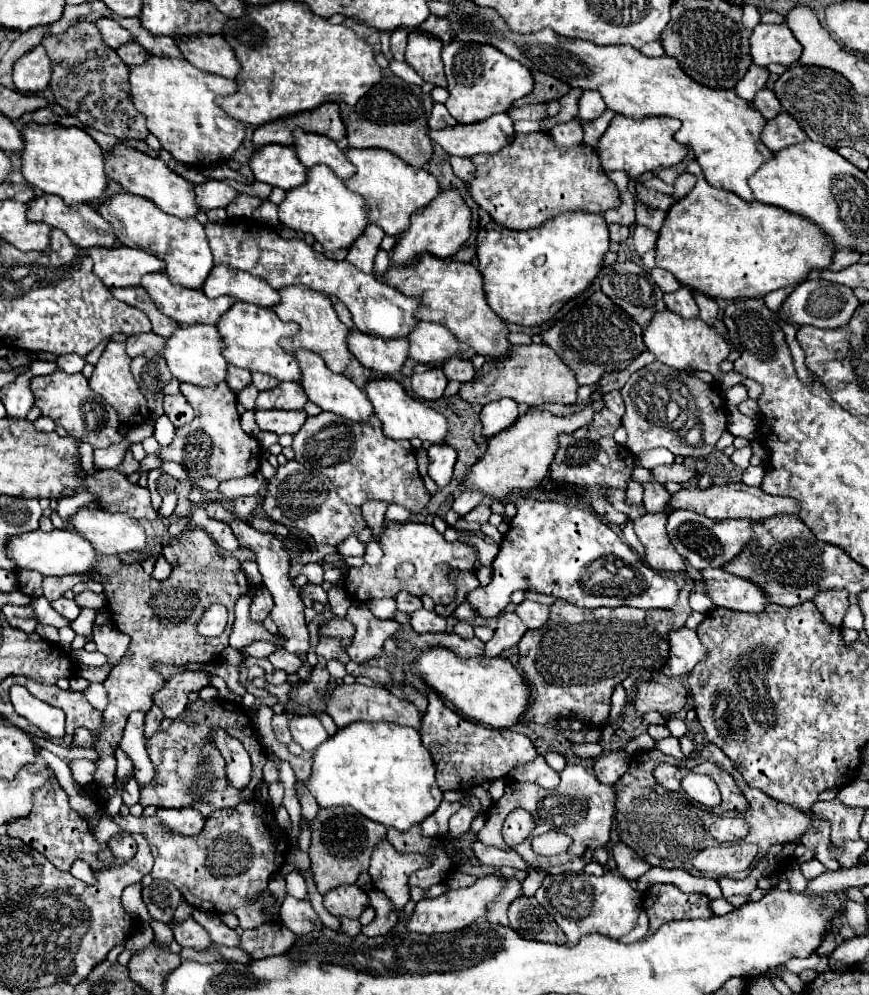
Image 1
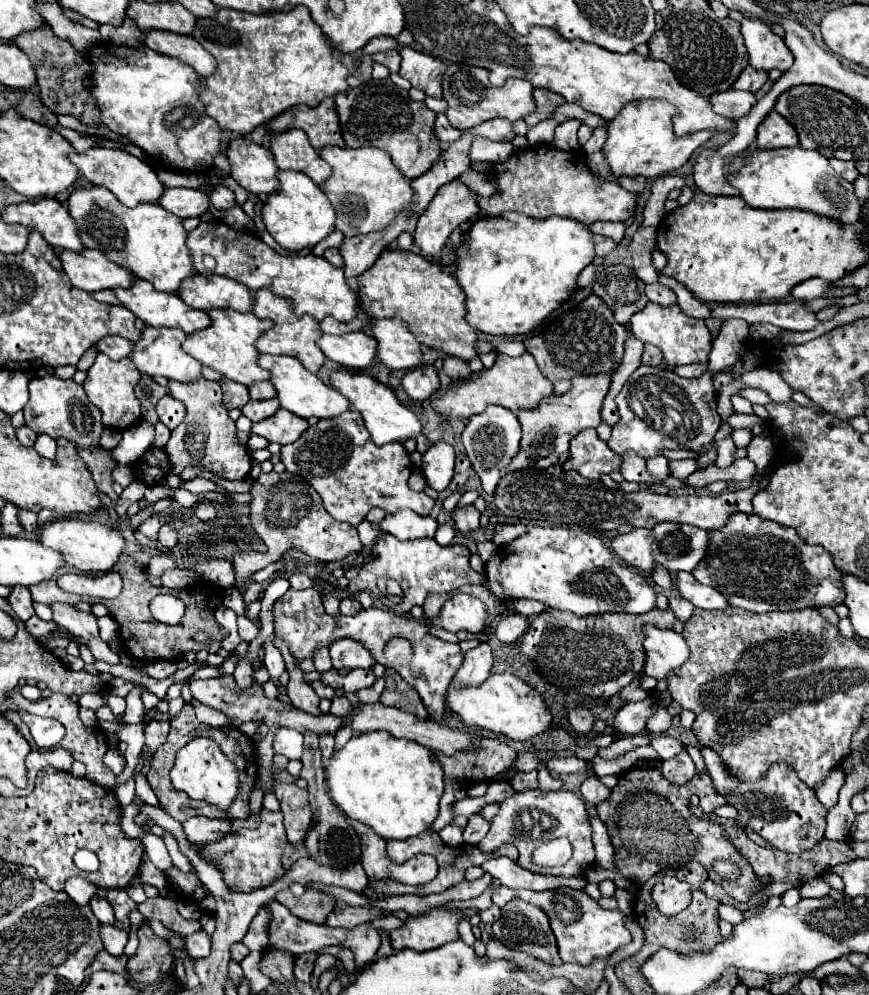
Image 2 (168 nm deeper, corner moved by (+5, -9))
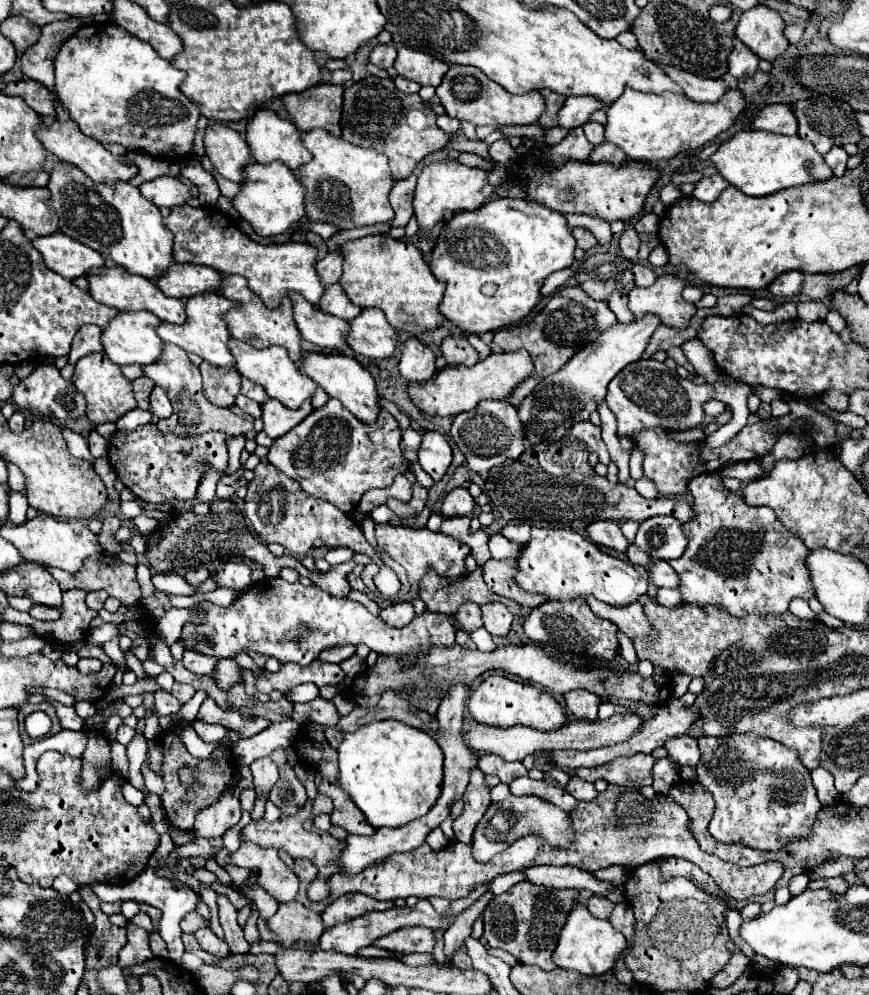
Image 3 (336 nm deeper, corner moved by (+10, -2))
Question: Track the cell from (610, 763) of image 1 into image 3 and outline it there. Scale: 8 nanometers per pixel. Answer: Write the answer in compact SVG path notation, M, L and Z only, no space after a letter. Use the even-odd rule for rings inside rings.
M575 775L569 779L567 791L569 791L575 799L579 799L579 801L593 801L593 799L597 797L595 785L589 783L589 781L583 781L583 779L575 777Z

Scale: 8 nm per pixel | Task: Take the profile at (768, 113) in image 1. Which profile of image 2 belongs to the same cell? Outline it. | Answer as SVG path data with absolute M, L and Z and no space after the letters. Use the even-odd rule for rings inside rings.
M726 90L726 92L718 92L718 94L710 94L708 102L716 114L722 114L732 120L740 120L756 104L756 98L750 92Z

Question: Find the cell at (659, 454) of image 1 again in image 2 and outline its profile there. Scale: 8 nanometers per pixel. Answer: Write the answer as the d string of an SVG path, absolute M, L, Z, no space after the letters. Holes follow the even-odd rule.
M654 456L654 458L648 458L648 472L652 478L658 478L658 480L664 480L670 476L670 468L668 468L668 460L664 456Z

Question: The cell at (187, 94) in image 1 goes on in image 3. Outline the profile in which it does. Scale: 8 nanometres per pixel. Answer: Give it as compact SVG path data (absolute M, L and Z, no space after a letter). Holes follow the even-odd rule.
M99 23L99 25L85 25L81 27L71 39L67 39L57 57L55 57L55 85L57 85L57 93L59 93L59 99L63 103L63 107L69 111L71 119L79 125L79 129L87 135L87 137L93 137L97 141L115 141L119 145L123 145L125 149L139 149L139 151L145 151L153 157L161 157L161 159L173 159L175 155L177 157L185 157L193 151L193 139L195 139L195 131L197 131L197 121L201 117L201 111L195 103L191 103L179 89L179 85L183 83L185 79L185 71L179 71L175 69L169 61L161 59L157 55L157 51L153 51L153 47L149 47L149 43L129 35L127 31L121 31L121 27L113 25L113 23Z

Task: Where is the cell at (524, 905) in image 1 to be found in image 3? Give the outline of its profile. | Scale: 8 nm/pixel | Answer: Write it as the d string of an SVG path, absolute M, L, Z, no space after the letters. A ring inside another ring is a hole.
M521 881L513 885L503 895L493 897L493 903L485 907L483 919L485 919L485 939L489 947L499 947L503 951L509 951L519 959L519 963L527 965L539 965L545 971L553 971L557 965L553 963L551 955L555 951L559 931L565 923L567 911L571 911L573 899L577 899L577 891L573 889L549 889L549 887L537 887L529 881Z

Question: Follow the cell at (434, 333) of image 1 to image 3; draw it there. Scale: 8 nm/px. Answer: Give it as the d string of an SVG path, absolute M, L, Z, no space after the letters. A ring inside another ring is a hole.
M363 309L359 317L349 321L349 347L369 359L387 359L397 349L397 331L387 323L385 313Z

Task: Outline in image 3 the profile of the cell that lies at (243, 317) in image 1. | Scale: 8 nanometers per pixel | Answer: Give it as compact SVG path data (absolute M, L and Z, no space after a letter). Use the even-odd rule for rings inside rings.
M201 293L201 295L193 295L187 299L187 321L183 325L169 325L169 323L161 323L161 327L157 329L159 337L167 343L173 343L181 349L185 349L187 353L195 353L199 357L203 357L205 361L209 361L211 365L217 367L235 367L235 359L233 353L229 351L227 343L229 343L229 329L227 323L223 319L223 315L227 311L231 311L235 307L233 301L225 299L219 293Z

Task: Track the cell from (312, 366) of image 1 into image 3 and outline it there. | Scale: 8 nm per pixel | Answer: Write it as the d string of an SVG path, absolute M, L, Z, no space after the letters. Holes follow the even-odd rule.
M231 339L229 341L229 349L237 359L237 371L245 377L249 377L251 381L259 383L269 397L281 401L285 407L289 409L297 409L301 407L303 401L311 399L315 395L315 391L319 389L313 379L309 379L307 375L303 375L297 365L287 357L287 351L283 347L267 347L267 349L255 349L249 343Z

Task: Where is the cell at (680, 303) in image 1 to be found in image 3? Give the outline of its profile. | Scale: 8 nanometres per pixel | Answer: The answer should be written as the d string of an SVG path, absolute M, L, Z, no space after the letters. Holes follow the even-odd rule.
M635 263L633 265L633 275L635 275L635 285L641 285L641 287L651 287L655 283L655 273L649 265L643 265L643 263Z

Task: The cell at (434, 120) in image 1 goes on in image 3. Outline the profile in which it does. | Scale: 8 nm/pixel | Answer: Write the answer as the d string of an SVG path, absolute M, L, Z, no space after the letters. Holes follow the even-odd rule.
M439 115L437 117L437 125L445 131L445 133L455 133L461 129L461 123L457 119L451 119L449 115Z

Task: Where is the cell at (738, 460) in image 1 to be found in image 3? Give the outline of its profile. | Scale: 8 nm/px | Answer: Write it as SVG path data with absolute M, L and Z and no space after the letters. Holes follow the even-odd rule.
M699 339L685 341L683 343L683 353L687 355L687 359L695 367L695 371L705 377L707 383L714 383L719 379L721 371L713 363L713 355L711 355L711 351Z

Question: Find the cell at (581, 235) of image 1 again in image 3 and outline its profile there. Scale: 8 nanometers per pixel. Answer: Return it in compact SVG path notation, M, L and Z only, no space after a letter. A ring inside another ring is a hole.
M491 199L475 211L457 213L441 231L431 255L433 275L447 283L445 297L441 301L441 313L467 333L489 333L519 323L527 317L541 299L541 287L547 275L565 269L575 261L575 239L567 225L565 215L551 211L549 207L529 203L523 199Z

